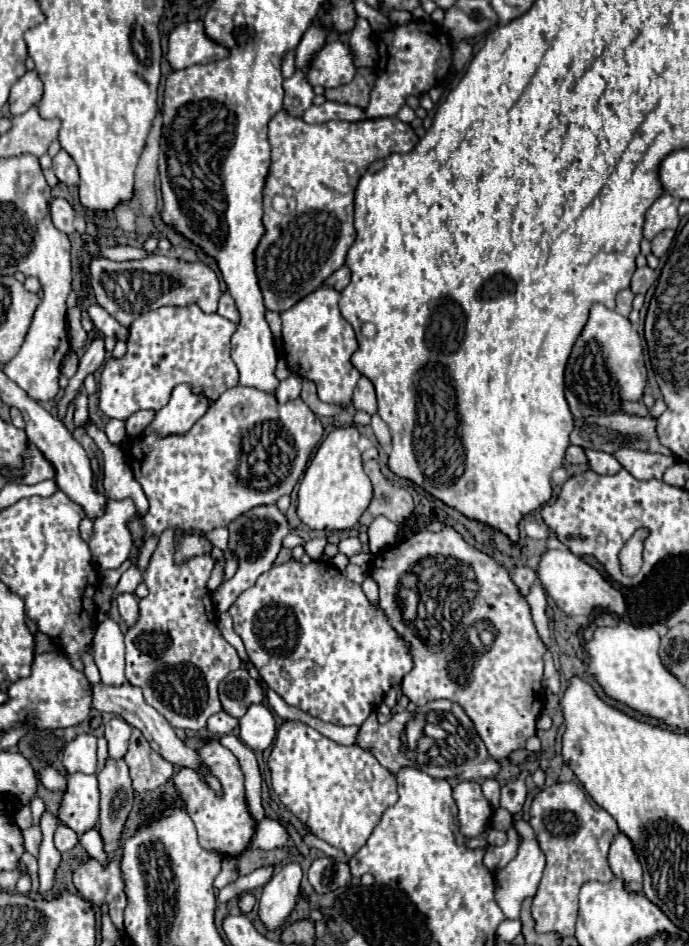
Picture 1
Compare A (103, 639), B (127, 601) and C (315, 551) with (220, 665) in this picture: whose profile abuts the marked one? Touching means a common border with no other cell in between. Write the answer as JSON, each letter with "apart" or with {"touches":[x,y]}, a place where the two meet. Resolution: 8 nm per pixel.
{"A":{"touches":[124,656]},"B":{"touches":[137,615]},"C":"apart"}

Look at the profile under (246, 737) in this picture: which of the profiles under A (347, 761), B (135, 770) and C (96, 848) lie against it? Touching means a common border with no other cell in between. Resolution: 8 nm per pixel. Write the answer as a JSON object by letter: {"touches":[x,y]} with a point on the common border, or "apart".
{"A":{"touches":[275,735]},"B":"apart","C":"apart"}

